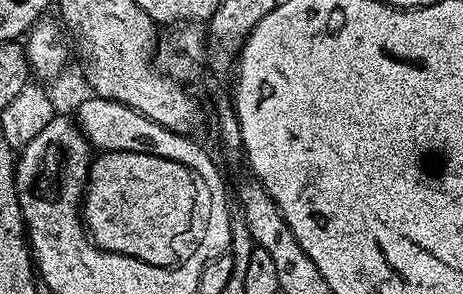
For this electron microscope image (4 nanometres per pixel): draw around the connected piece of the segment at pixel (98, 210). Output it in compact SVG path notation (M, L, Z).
M104 151L88 169L82 221L92 244L107 253L136 257L150 267L168 267L177 260L176 240L188 229L196 209L198 181L182 163L134 151Z

